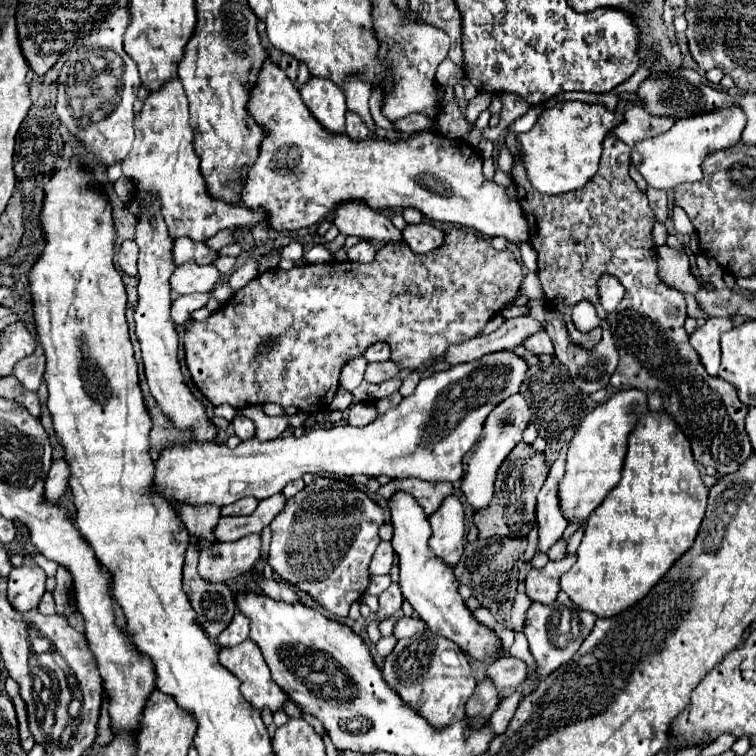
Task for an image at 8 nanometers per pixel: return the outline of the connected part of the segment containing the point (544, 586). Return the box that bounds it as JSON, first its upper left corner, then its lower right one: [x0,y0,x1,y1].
[526,556,574,604]

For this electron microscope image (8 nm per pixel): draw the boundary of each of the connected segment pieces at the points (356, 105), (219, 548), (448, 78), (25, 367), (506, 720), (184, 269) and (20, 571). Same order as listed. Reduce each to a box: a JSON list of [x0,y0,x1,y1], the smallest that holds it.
[[342,80,372,126],[198,536,262,582],[436,58,464,86],[14,352,44,392],[490,684,522,736],[170,262,220,294],[8,554,46,612]]

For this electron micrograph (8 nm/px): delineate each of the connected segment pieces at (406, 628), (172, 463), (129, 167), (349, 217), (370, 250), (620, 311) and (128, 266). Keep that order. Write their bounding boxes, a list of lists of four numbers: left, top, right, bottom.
[[394,616,426,640],[154,352,528,508],[122,76,266,240],[334,204,402,242],[346,242,376,264],[506,132,752,474],[118,240,138,276]]

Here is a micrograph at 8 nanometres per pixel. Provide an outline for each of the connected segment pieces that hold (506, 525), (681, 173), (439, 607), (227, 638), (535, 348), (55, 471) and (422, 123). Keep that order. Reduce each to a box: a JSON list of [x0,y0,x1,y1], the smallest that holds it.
[[474,442,548,538],[632,104,746,190],[388,490,502,660],[216,612,248,648],[522,330,554,354],[44,460,70,504],[392,114,436,134]]

